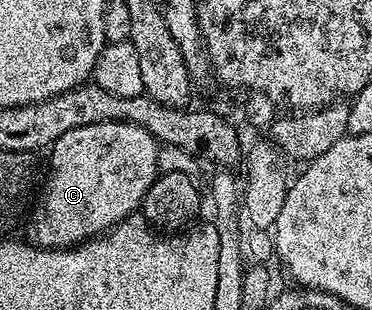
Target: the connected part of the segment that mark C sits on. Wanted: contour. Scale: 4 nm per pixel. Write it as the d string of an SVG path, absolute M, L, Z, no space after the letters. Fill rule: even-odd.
M109 121L108 123L94 123L93 125L81 125L81 129L69 129L69 133L61 133L57 141L51 144L49 154L51 154L51 168L47 171L47 180L43 183L43 196L39 199L39 204L30 212L31 231L35 234L34 242L43 249L70 249L78 247L80 243L86 243L88 239L94 239L117 226L122 219L128 219L129 216L136 214L142 208L143 198L149 191L150 186L161 174L159 167L159 150L161 144L158 139L154 139L148 131L136 123L118 123Z

